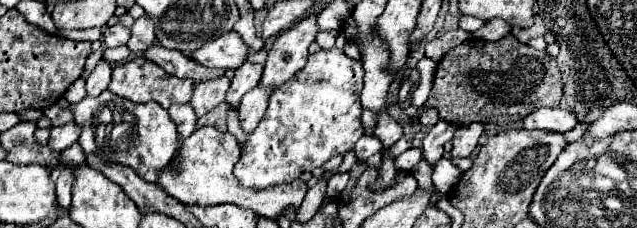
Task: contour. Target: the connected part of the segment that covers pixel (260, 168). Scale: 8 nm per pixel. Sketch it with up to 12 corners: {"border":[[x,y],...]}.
{"border":[[321,49],[271,93],[243,187],[291,183],[365,135],[363,67]]}

